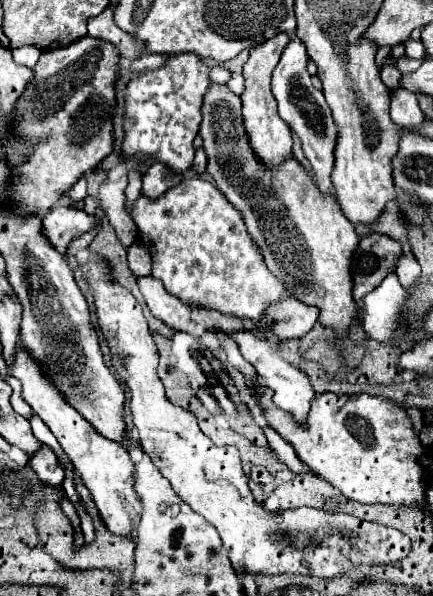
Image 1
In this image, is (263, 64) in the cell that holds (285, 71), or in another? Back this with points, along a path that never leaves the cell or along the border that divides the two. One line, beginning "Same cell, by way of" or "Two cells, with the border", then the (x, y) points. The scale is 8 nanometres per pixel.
Two cells, with the border (274, 70), (274, 68), (276, 68), (277, 66), (277, 63), (280, 61), (284, 48), (288, 45), (289, 33)

